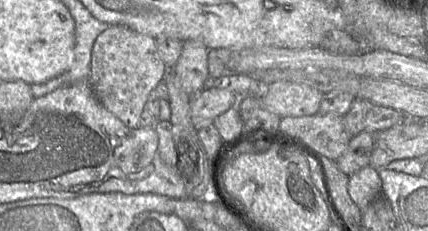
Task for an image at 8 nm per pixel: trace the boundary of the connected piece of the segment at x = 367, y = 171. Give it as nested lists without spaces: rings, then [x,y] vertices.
[[[368,165],[349,176],[348,193],[352,201],[364,210],[382,194],[378,170]]]

